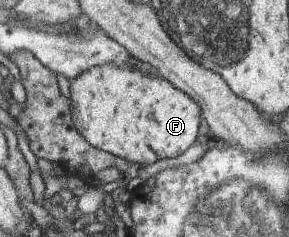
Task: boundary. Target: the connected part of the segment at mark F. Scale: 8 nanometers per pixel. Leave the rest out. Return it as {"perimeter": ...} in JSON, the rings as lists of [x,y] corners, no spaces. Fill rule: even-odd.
{"perimeter":[[[96,65],[70,81],[70,99],[74,123],[86,141],[132,163],[139,162],[148,147],[158,157],[176,157],[201,141],[200,103],[171,81],[148,77],[136,67]]]}

